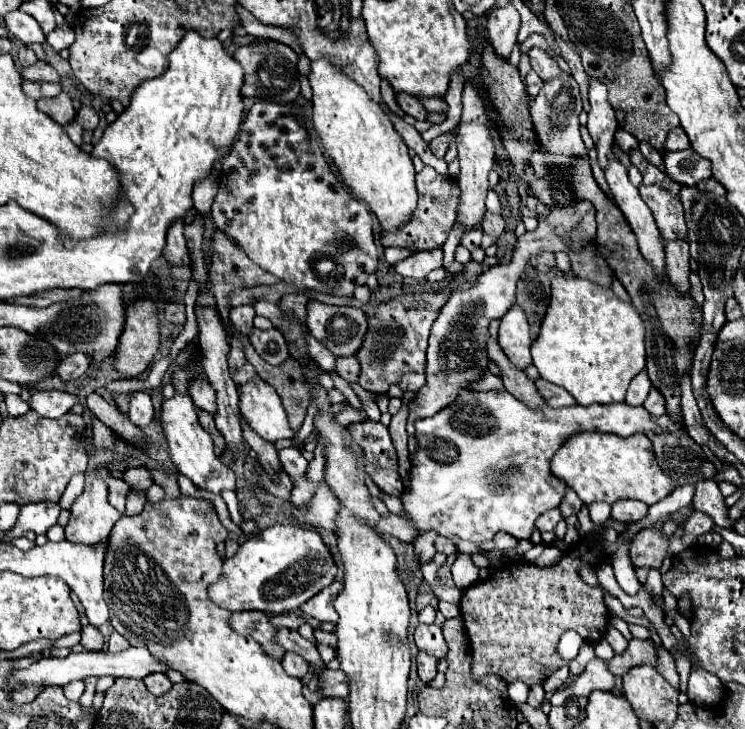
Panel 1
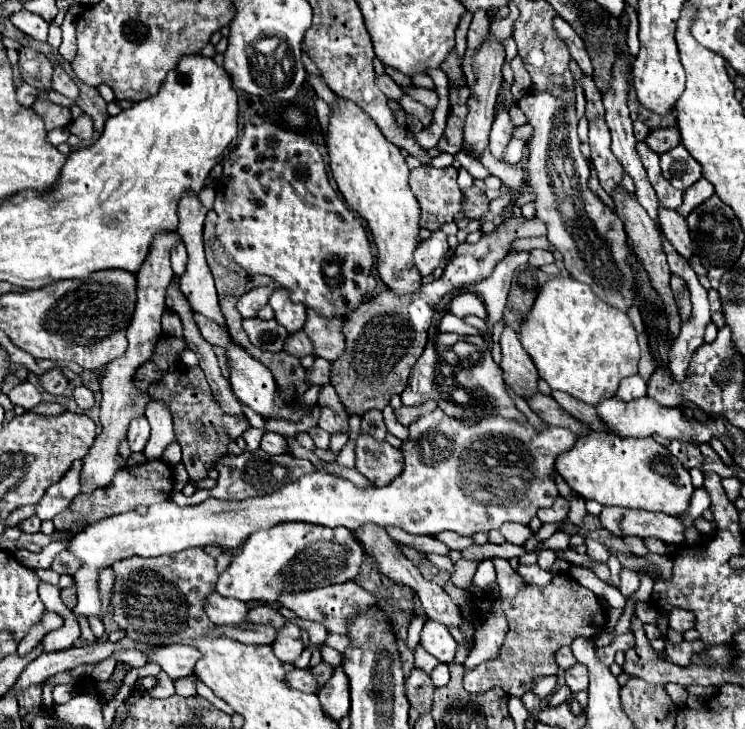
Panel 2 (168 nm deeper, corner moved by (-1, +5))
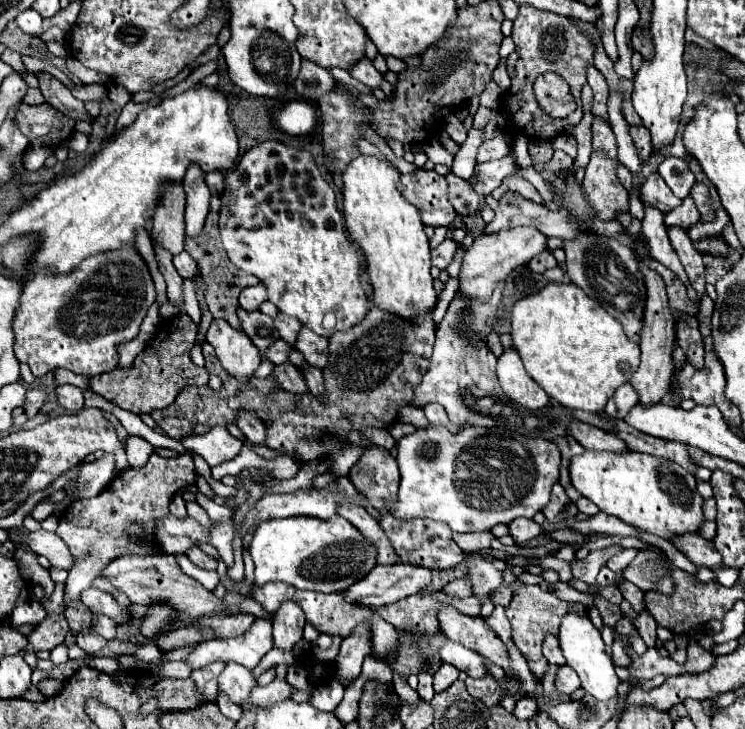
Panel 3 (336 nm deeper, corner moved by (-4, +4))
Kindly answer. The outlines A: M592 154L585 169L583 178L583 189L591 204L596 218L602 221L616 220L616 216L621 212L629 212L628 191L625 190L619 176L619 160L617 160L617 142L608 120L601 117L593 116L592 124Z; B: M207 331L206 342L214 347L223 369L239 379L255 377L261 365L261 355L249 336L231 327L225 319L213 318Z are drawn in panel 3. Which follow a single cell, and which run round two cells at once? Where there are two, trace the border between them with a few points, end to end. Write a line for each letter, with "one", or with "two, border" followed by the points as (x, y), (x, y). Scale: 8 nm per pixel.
A: two, border (592, 152), (599, 149), (611, 159), (616, 160)
B: one

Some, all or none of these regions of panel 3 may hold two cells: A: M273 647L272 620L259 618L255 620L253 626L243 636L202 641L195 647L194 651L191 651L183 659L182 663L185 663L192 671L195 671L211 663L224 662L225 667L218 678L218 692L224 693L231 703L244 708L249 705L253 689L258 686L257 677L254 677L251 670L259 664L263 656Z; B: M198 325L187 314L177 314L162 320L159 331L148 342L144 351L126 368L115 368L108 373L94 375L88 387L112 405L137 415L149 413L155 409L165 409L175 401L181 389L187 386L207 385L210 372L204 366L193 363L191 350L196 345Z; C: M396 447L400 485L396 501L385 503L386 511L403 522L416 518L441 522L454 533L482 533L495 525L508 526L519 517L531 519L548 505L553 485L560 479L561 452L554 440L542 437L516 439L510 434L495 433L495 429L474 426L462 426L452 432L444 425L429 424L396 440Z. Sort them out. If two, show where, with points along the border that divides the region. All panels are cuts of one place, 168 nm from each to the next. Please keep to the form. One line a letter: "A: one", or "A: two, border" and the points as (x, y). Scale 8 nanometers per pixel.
A: two, border (224, 662), (233, 660), (251, 669)
B: one
C: one

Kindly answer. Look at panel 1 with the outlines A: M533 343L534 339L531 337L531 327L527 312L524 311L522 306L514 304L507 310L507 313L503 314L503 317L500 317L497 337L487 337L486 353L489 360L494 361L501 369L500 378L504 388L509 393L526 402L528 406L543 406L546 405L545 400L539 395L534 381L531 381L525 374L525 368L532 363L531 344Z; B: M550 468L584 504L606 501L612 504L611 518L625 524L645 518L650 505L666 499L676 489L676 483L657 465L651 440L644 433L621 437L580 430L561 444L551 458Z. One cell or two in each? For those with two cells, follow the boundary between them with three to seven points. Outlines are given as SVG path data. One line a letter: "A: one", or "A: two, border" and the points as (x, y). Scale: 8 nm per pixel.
A: two, border (497, 337), (498, 345), (506, 356), (524, 371)
B: two, border (611, 503), (620, 498), (636, 498), (642, 500), (648, 506)

